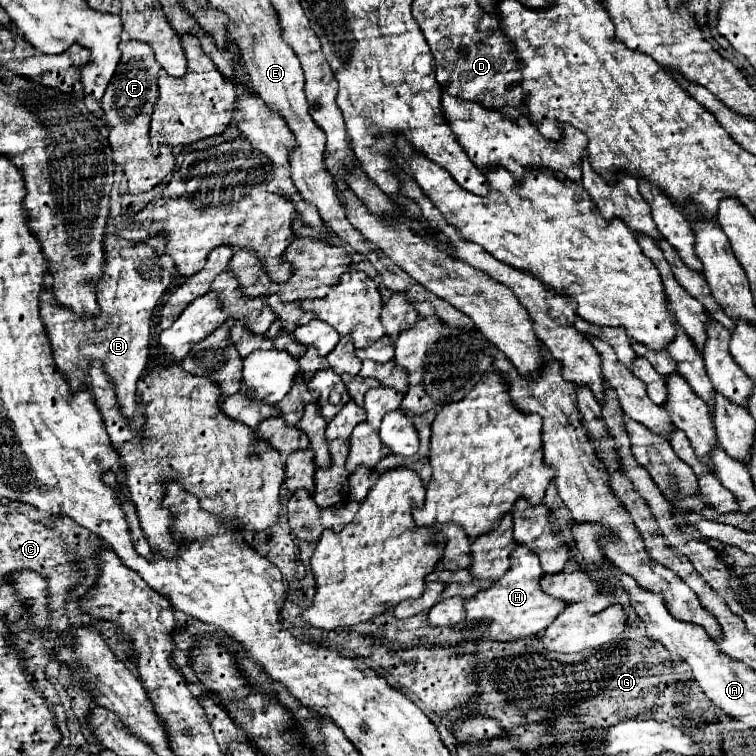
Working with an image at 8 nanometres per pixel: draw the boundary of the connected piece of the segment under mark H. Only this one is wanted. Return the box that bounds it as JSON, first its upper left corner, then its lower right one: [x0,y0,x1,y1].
[460,546,566,642]

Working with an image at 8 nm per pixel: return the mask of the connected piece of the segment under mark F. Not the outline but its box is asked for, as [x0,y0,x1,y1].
[102,40,160,116]

